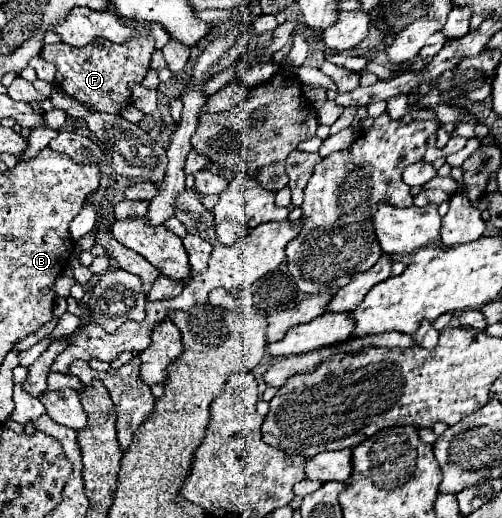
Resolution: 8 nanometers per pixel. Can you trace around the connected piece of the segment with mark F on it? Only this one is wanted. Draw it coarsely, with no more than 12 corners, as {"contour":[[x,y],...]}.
{"contour":[[153,38],[45,44],[55,86],[93,112],[133,104]]}

